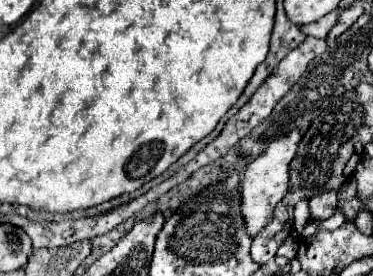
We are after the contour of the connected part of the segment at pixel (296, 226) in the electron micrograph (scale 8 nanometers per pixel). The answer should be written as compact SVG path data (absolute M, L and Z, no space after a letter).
M309 200L299 201L294 208L294 221L292 231L300 236L300 233L305 229L309 221Z

